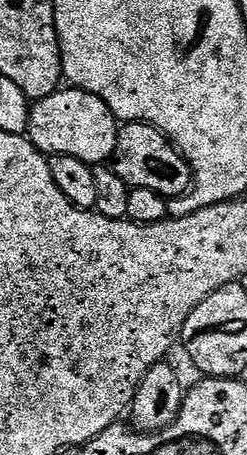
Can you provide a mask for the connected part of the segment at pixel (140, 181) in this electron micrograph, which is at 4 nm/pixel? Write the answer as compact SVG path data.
M129 122L119 127L116 135L116 151L110 165L112 171L133 190L150 188L166 199L183 198L192 189L192 169L183 154L153 126L141 122Z

